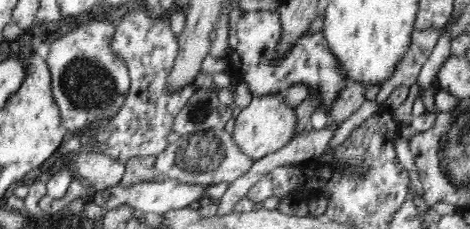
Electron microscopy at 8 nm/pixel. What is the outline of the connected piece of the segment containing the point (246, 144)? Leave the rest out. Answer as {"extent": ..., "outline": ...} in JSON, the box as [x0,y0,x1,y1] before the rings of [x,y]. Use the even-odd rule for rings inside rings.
{"extent":[232,93,295,162],"outline":[[[282,93],[254,96],[249,105],[235,115],[232,138],[236,146],[253,162],[285,147],[295,137],[295,111],[282,100]]]}

